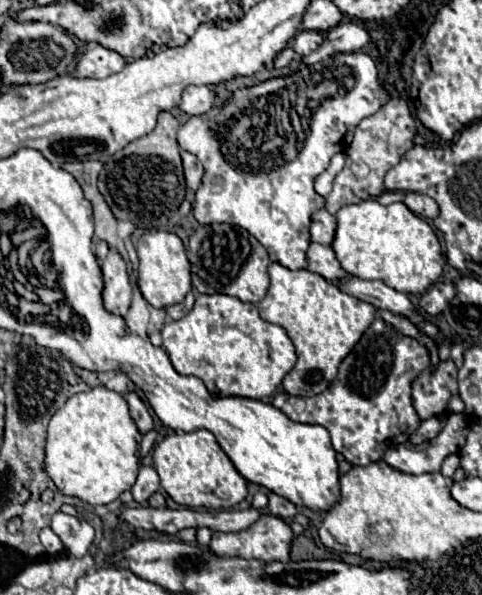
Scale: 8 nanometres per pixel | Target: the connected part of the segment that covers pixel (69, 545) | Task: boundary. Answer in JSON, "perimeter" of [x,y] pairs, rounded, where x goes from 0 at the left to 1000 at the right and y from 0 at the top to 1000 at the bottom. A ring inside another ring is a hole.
{"perimeter":[[[118,861],[110,867],[106,891],[127,904],[135,921],[160,938],[180,931],[180,924],[193,911],[193,901],[197,901],[197,891],[176,874],[156,871],[156,867],[139,867],[131,861]]]}

